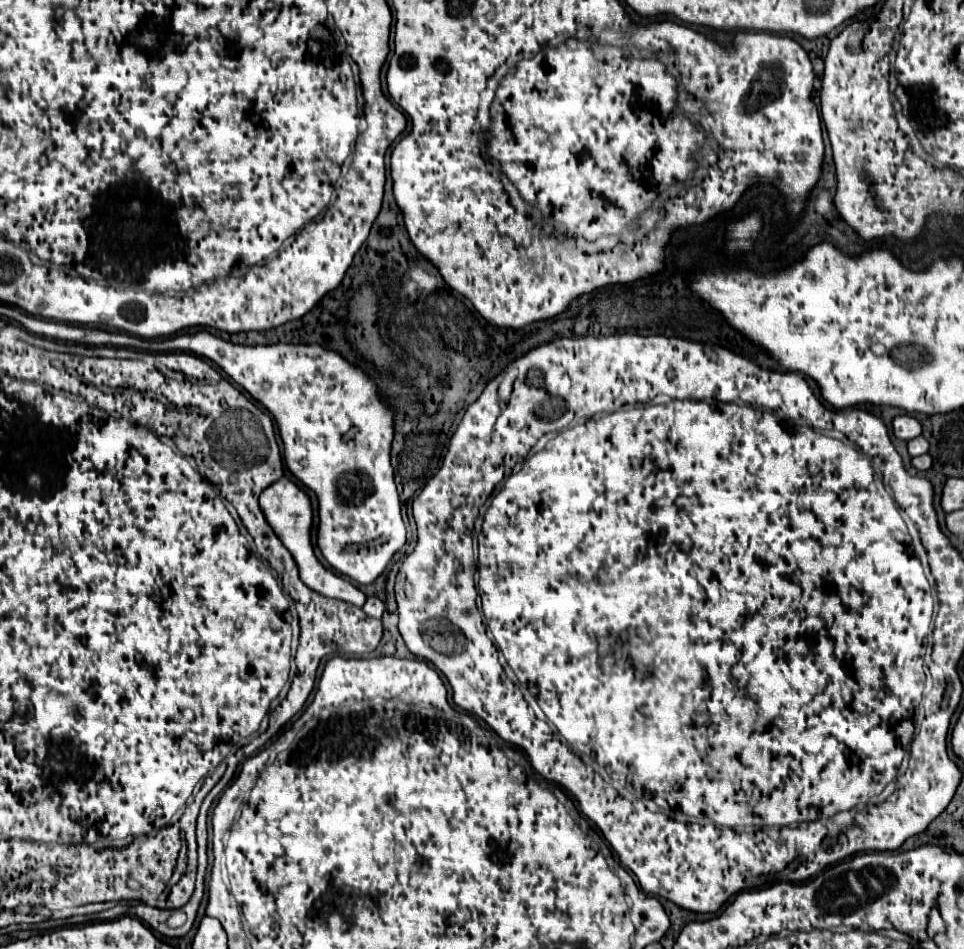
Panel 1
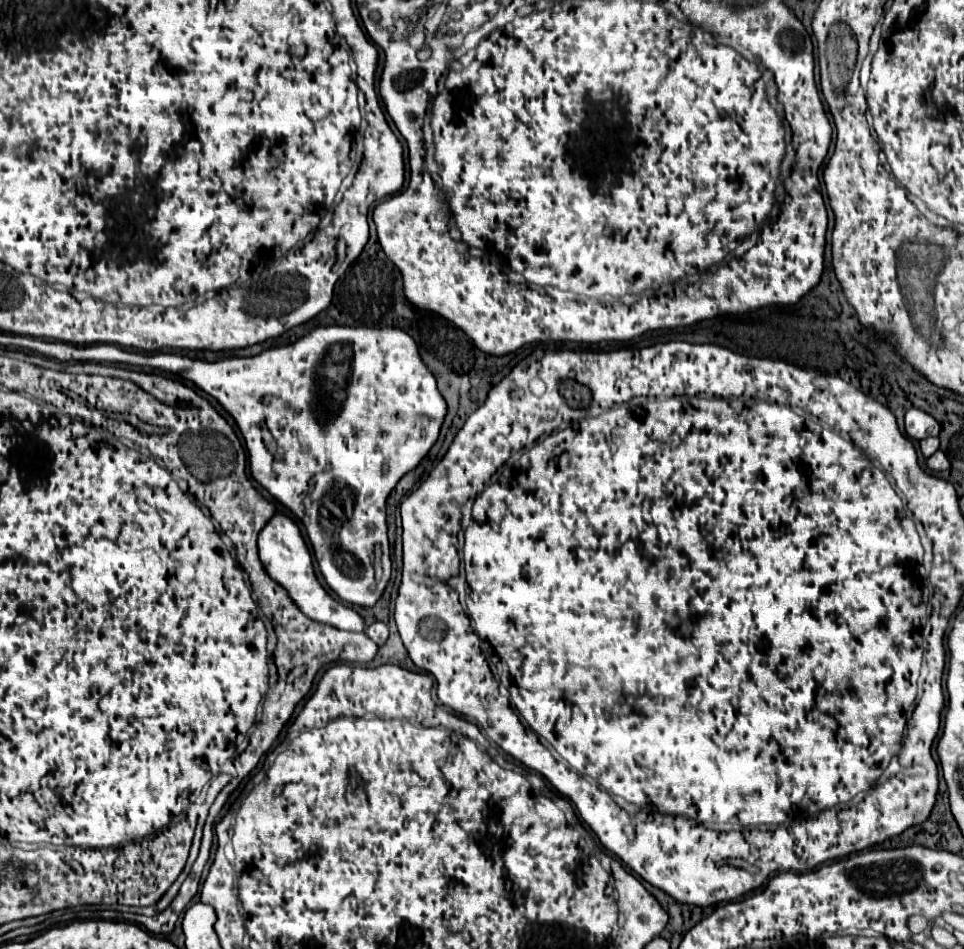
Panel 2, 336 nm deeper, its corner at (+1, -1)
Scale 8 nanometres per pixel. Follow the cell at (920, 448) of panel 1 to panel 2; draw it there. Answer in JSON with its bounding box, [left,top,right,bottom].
[919,438,939,458]

